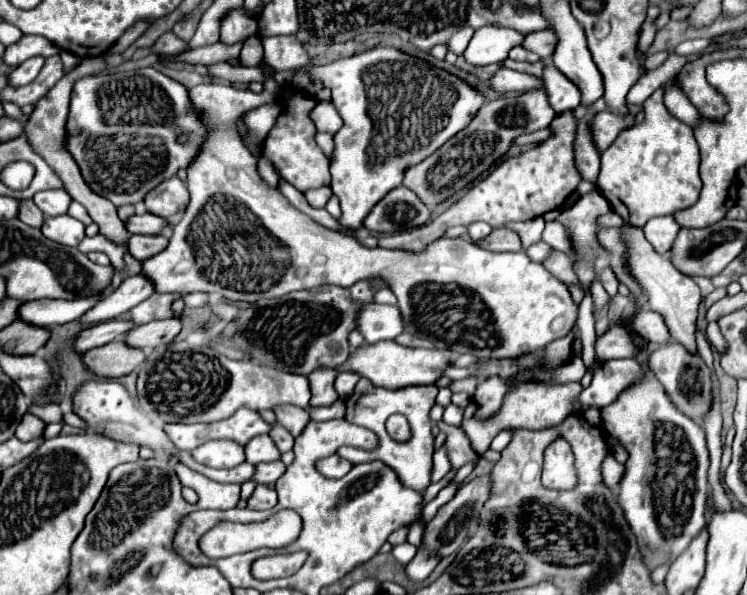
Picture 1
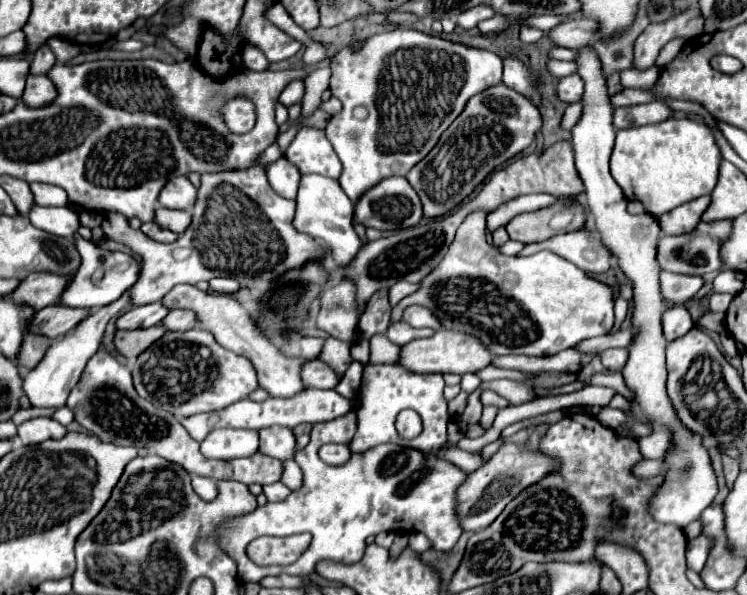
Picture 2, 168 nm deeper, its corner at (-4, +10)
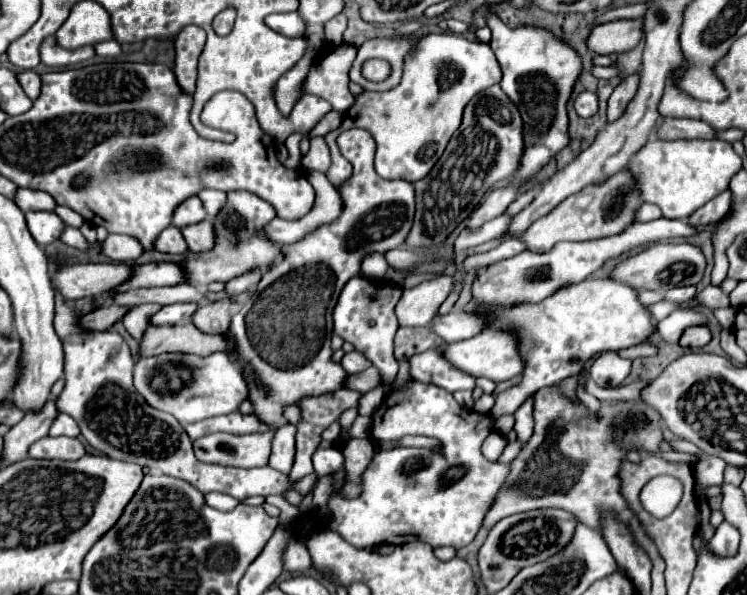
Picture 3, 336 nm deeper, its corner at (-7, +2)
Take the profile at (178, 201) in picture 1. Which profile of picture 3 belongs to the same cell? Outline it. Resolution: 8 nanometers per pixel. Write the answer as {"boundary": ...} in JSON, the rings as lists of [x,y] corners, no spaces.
{"boundary":[[[189,197],[187,201],[183,201],[175,213],[173,213],[173,225],[183,229],[187,225],[193,225],[193,223],[199,223],[207,217],[205,209],[203,209],[203,203],[199,201],[199,197]]]}

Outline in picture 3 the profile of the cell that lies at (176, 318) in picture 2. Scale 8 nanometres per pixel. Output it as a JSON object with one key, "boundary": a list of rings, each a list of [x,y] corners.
{"boundary":[[[225,297],[219,299],[215,303],[207,303],[201,305],[197,309],[197,313],[193,315],[193,323],[197,325],[197,329],[201,329],[203,333],[227,333],[229,329],[229,321],[231,321],[231,311],[229,307],[235,303],[235,299]]]}

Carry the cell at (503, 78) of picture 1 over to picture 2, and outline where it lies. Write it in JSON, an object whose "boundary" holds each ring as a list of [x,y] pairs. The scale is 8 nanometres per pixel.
{"boundary":[[[548,61],[546,67],[552,73],[552,77],[566,77],[576,73],[576,65],[572,61]]]}

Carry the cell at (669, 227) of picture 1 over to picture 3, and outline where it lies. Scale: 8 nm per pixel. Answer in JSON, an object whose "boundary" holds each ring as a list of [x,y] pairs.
{"boundary":[[[727,189],[727,191],[719,193],[715,199],[711,199],[707,205],[703,205],[699,211],[695,211],[689,217],[689,223],[695,225],[695,227],[699,227],[699,225],[711,225],[711,223],[719,221],[729,209],[731,209],[731,191]]]}

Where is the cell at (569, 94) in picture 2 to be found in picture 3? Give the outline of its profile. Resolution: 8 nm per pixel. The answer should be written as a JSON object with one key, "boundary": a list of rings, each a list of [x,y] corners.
{"boundary":[[[581,93],[577,99],[575,99],[575,111],[581,115],[581,117],[593,117],[597,113],[599,105],[597,105],[597,95],[595,93]]]}

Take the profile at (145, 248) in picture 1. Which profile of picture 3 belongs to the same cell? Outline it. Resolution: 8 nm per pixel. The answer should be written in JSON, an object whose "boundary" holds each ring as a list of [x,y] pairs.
{"boundary":[[[171,225],[157,237],[155,249],[161,251],[161,253],[185,253],[187,251],[187,243],[185,243],[181,231]]]}

